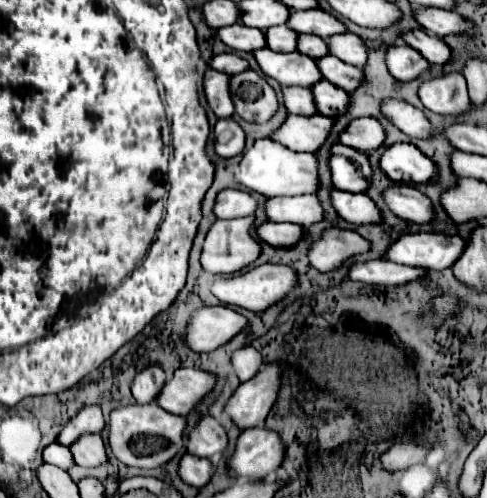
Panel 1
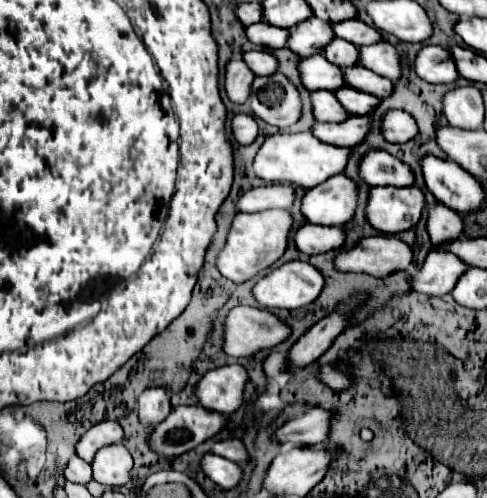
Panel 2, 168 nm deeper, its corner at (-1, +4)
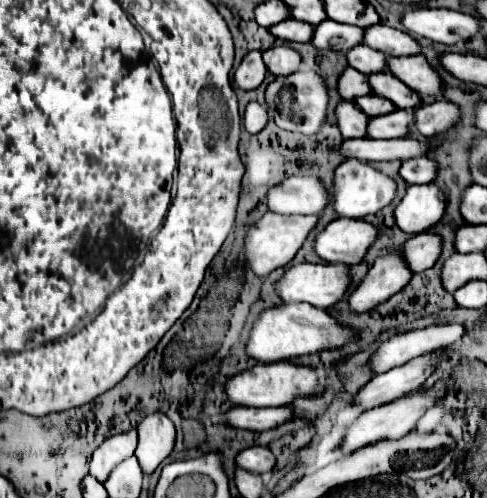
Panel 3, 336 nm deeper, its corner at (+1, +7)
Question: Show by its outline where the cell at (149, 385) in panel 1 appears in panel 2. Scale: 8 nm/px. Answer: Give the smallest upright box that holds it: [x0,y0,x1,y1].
[138,387,172,425]

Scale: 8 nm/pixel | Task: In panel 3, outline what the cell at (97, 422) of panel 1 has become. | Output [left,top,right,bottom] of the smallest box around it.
[90,430,136,482]

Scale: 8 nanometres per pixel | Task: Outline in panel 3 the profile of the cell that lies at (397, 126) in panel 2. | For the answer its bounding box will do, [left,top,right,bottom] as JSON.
[414,100,458,136]

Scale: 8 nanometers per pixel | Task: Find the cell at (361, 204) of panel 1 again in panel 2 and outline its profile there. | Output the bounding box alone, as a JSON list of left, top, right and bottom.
[366,187,424,233]

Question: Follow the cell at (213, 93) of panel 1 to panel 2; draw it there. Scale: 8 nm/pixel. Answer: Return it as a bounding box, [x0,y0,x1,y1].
[226,57,256,103]

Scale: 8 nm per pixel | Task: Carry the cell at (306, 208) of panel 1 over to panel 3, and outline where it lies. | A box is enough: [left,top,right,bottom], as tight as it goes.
[332,160,396,218]

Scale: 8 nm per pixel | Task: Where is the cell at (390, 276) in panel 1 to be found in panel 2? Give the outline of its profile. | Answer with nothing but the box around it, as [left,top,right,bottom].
[412,249,468,297]

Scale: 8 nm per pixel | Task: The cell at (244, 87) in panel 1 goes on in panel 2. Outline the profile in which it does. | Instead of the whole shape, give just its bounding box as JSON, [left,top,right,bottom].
[250,73,302,129]

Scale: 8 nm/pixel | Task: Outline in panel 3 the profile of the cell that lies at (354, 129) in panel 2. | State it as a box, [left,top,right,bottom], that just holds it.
[368,108,414,138]

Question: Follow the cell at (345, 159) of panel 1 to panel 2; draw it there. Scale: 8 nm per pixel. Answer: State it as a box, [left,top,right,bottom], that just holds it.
[360,151,414,187]

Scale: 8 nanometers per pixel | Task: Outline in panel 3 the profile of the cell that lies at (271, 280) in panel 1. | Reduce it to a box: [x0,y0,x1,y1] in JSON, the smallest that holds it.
[274,262,350,308]

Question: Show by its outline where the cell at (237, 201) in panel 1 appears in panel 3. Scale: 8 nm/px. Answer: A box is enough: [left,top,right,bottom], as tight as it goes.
[266,176,328,214]

